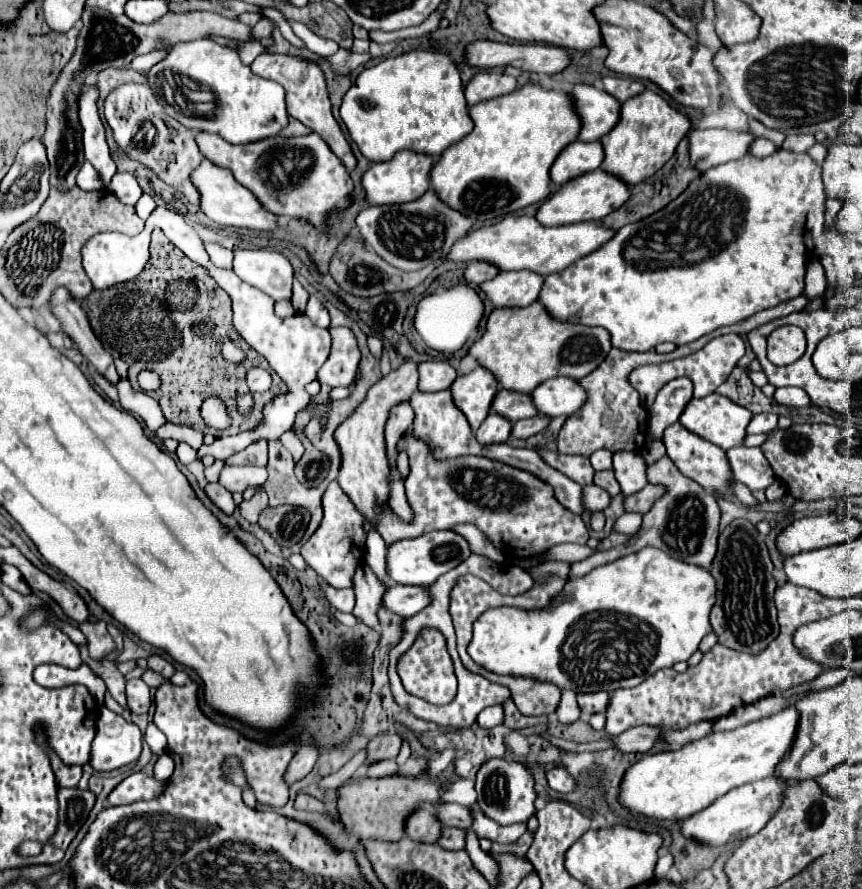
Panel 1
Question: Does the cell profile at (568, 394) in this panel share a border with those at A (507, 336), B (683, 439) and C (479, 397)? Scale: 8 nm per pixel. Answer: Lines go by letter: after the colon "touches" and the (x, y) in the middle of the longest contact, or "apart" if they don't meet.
A: touches (553, 378)
B: apart
C: apart

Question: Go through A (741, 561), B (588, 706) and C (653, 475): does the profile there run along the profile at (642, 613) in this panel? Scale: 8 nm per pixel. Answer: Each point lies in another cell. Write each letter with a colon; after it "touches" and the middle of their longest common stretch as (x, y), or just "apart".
A: touches (715, 598)
B: touches (593, 692)
C: touches (639, 550)

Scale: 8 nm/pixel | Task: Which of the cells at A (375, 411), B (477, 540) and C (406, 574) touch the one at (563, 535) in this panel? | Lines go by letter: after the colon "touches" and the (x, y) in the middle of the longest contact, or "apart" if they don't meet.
A: touches (379, 512)
B: touches (485, 535)
C: touches (420, 535)

